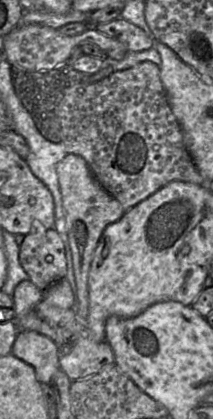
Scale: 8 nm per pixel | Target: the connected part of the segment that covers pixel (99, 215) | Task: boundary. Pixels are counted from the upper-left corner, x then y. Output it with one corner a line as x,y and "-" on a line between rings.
67,153
57,166
57,176
71,247
73,270
77,285
76,315
81,325
87,325
89,313
89,270
95,250
105,228
124,215
122,205
97,181
85,159

